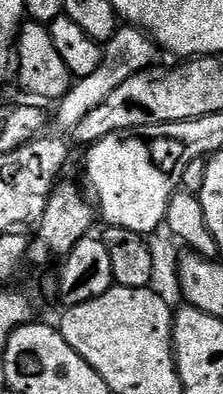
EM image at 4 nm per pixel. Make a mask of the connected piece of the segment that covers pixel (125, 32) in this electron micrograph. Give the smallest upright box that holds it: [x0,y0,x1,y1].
[56,23,158,134]

